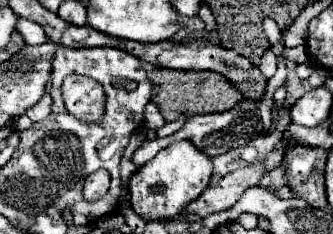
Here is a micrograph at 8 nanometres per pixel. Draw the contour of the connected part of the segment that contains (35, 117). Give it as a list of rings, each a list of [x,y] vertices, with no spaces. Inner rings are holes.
[[[44,94],[44,98],[32,106],[30,110],[26,110],[26,116],[32,120],[32,122],[42,122],[48,114],[50,114],[50,104],[52,104],[52,98],[50,94]]]

